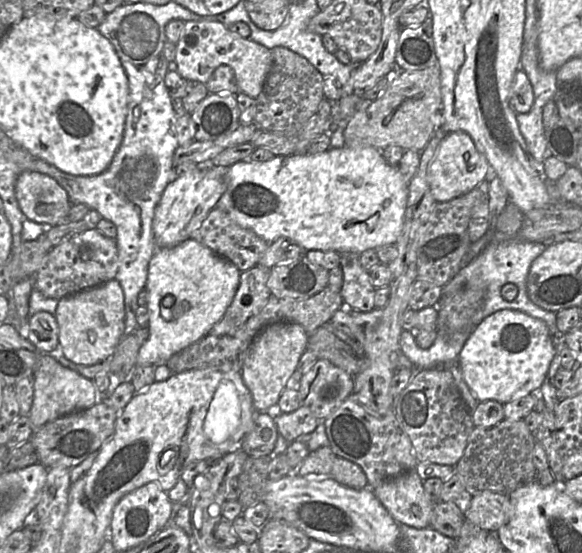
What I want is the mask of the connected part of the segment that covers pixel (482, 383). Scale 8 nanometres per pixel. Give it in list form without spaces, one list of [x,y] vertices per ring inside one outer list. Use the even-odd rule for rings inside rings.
[[[500,310],[474,328],[458,356],[457,367],[479,402],[494,400],[506,404],[537,393],[555,354],[545,322],[521,311]]]

